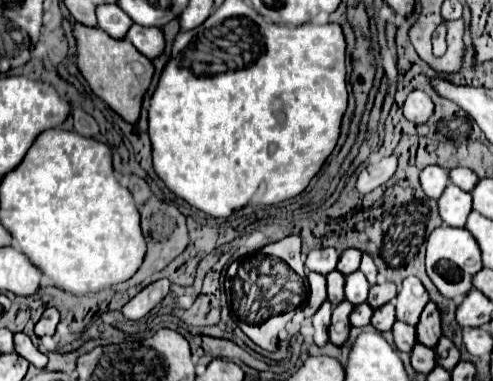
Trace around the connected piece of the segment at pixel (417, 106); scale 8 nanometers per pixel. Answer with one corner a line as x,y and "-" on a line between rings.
412,91
404,103
404,117
412,123
426,123
434,113
432,99
422,91

